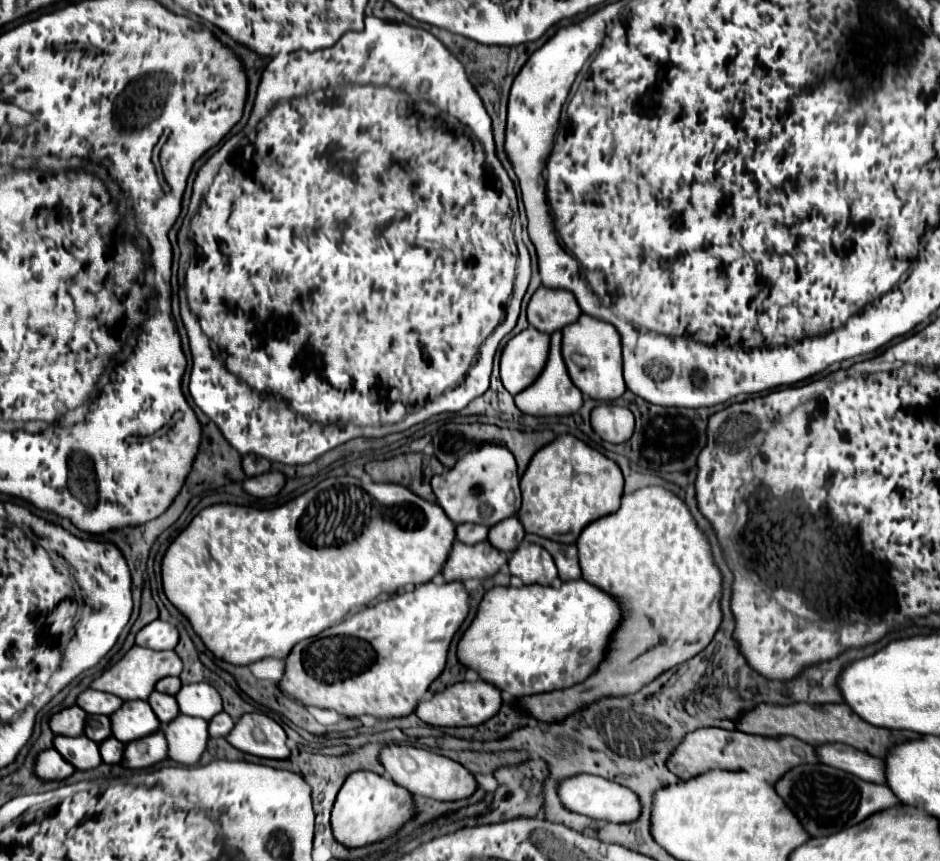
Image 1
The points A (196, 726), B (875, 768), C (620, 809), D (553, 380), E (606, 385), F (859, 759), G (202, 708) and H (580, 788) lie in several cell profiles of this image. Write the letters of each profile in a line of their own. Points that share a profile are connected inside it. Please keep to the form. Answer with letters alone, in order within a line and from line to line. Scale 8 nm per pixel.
A
B F
C H
D
E
G

